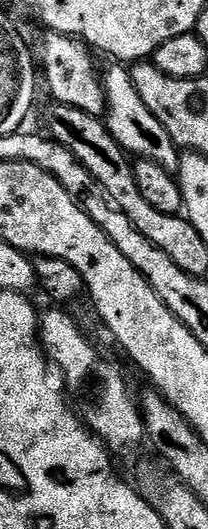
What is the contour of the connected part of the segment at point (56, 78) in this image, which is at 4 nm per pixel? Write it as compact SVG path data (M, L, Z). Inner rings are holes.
M42 30L42 35L37 39L37 53L35 49L35 63L39 68L43 87L49 90L54 104L62 103L68 107L79 109L88 115L98 117L106 114L105 96L102 84L93 76L93 67L89 64L91 51L80 39L70 39L58 31Z

